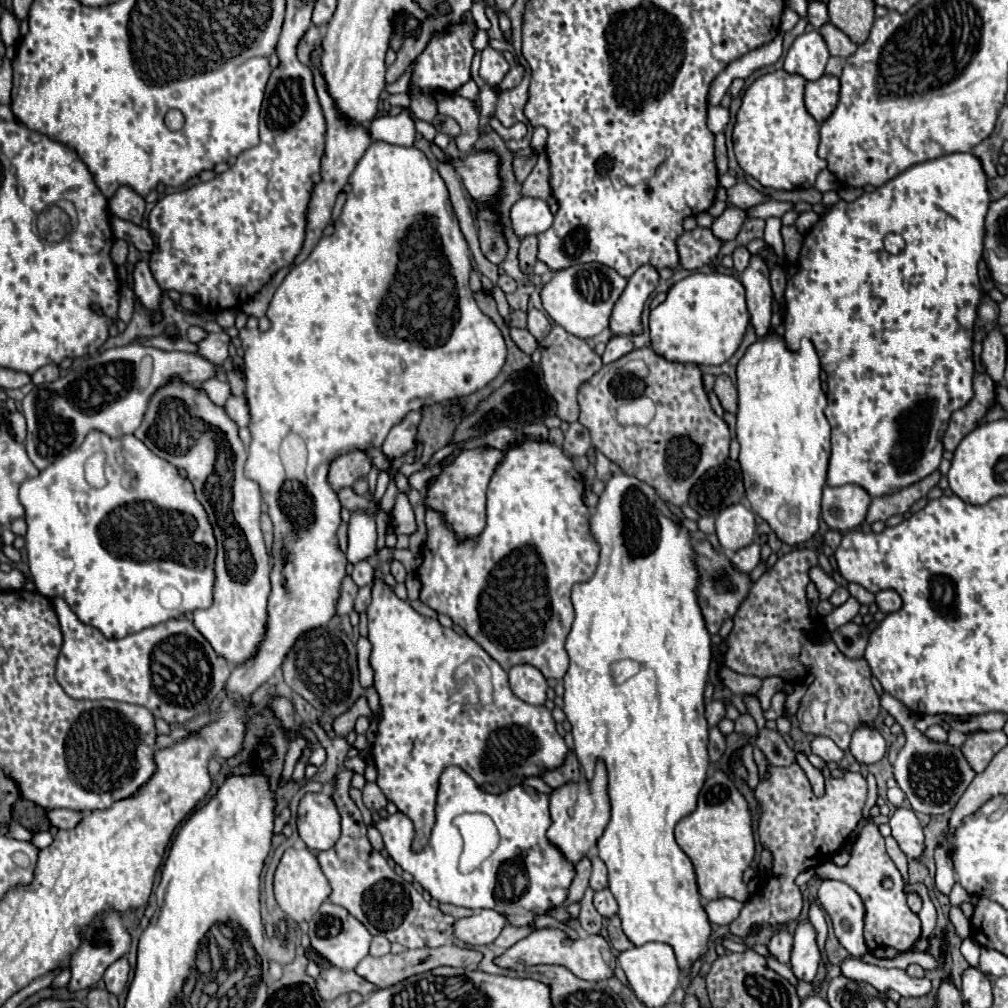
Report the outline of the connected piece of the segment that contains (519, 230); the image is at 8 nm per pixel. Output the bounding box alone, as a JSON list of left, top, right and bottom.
[511,197,553,239]

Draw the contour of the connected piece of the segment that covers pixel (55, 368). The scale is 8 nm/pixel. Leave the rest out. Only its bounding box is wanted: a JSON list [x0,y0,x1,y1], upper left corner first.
[31,363,59,385]

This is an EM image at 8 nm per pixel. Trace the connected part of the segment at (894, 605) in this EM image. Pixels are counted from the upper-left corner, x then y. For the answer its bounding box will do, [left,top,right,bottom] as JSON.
[875,591,903,615]

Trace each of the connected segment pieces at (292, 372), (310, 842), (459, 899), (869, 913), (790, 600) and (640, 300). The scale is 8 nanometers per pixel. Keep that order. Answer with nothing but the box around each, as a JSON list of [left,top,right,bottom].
[[225,141,507,701],[297,793,341,849],[373,767,575,927],[817,823,921,959],[725,549,879,749],[611,265,659,335]]

